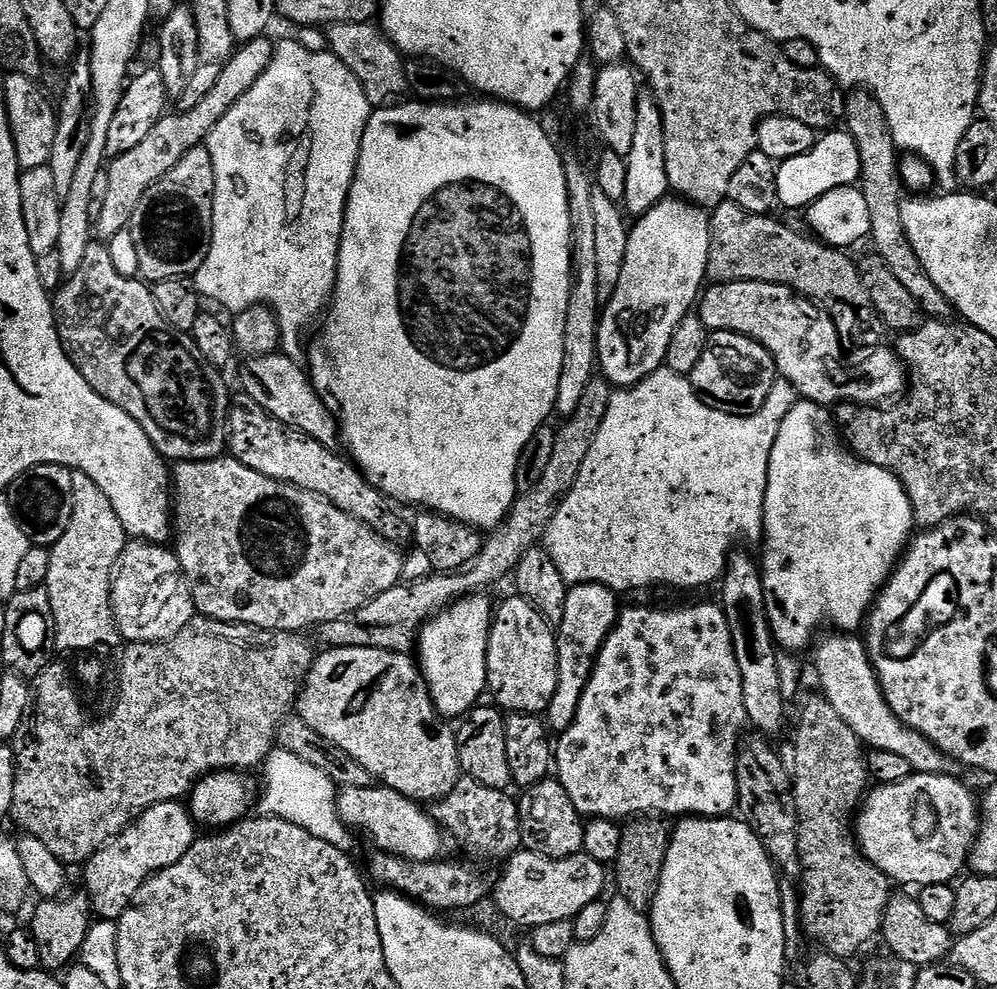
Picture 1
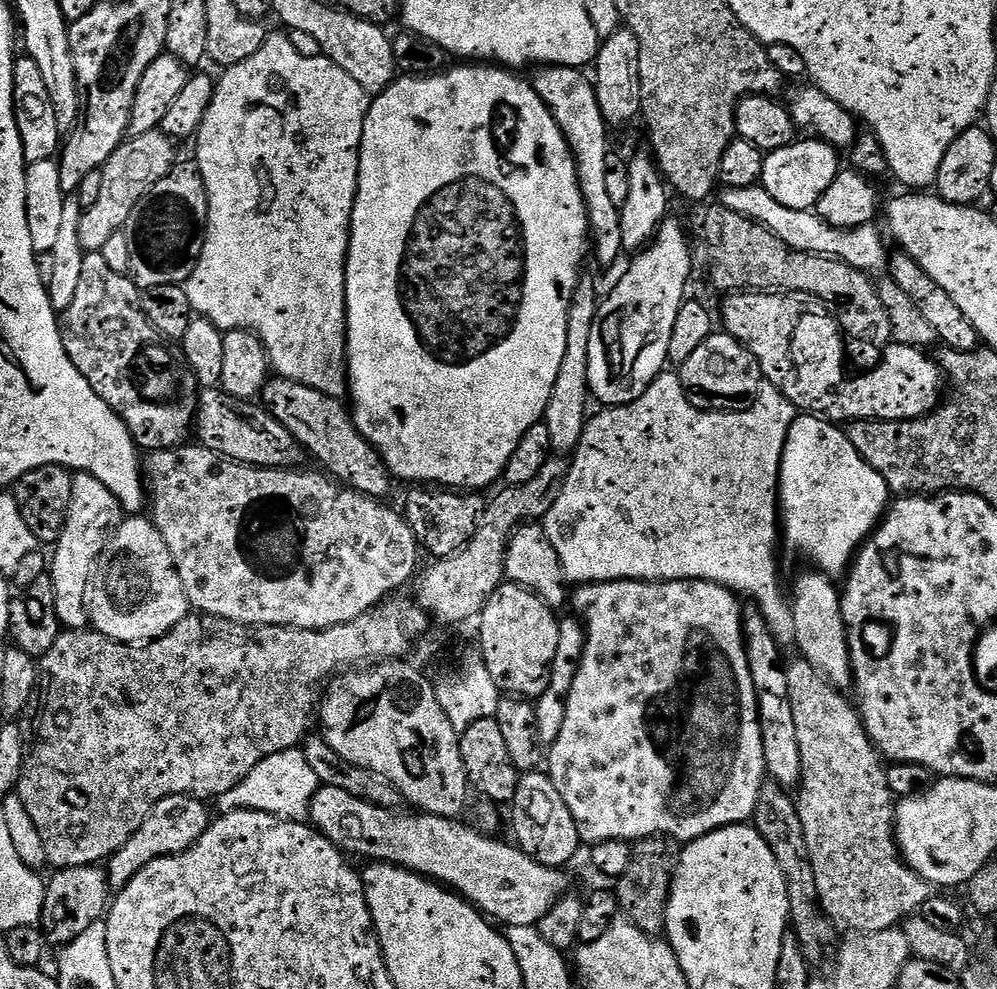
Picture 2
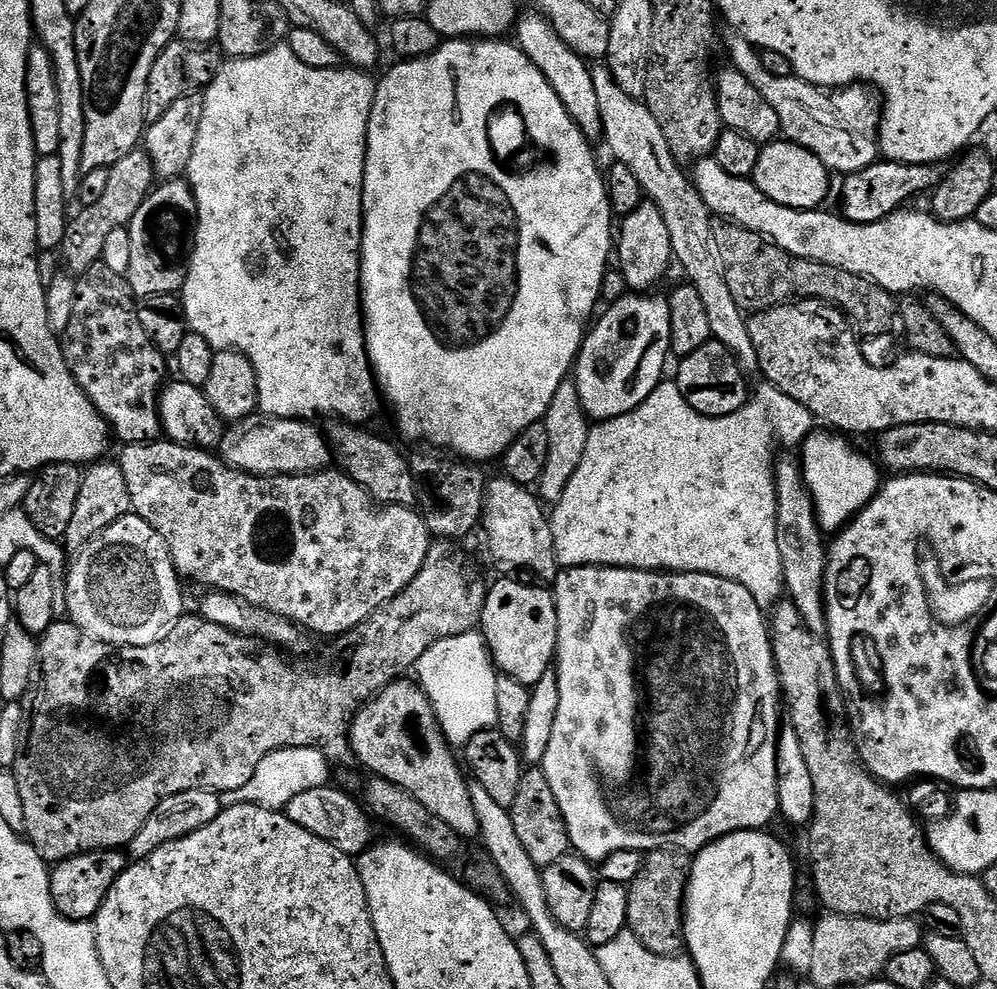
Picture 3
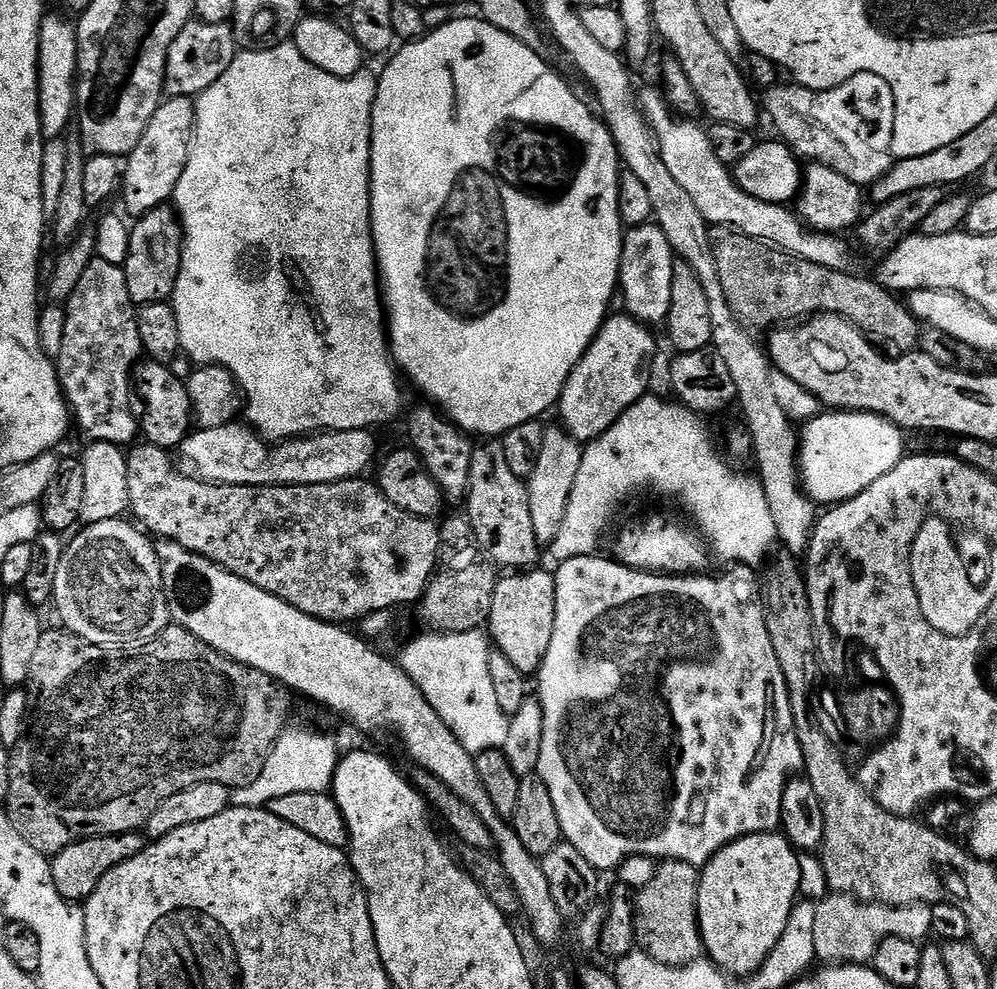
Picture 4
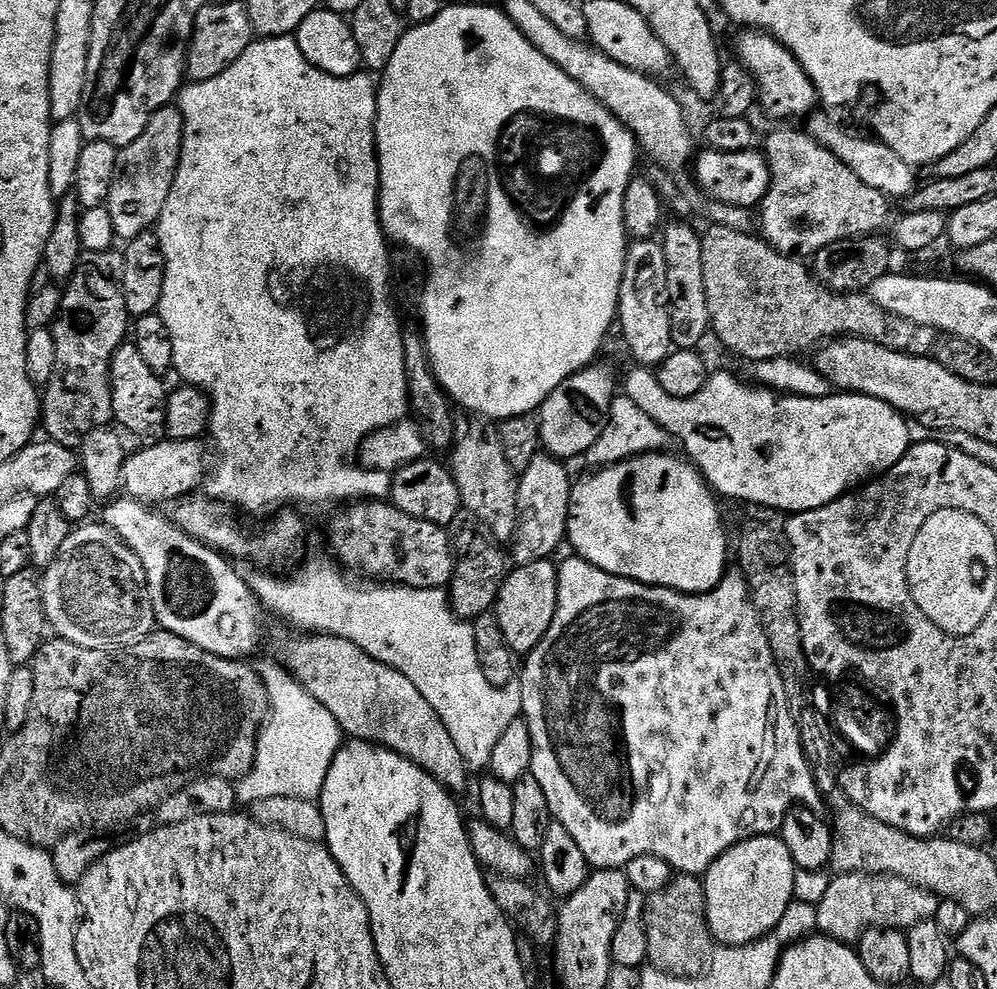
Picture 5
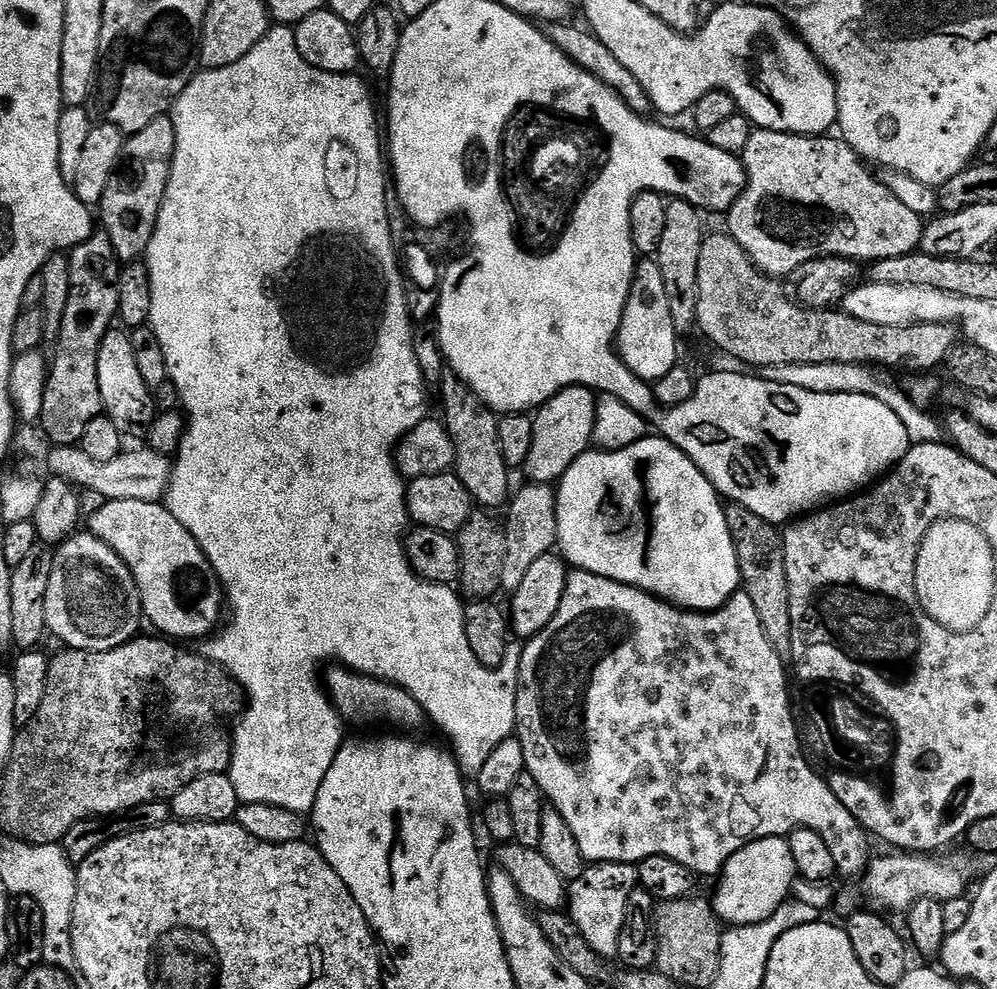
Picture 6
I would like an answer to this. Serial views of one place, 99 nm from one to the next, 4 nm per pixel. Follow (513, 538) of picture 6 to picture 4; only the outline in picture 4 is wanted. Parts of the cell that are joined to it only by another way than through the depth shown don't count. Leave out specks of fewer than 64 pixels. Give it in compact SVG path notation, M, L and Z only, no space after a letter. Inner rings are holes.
M562 426L555 427L545 427L542 455L538 458L538 466L534 466L534 474L530 474L526 481L530 498L530 526L534 530L534 538L542 546L551 546L554 538L558 538L562 518L566 518L566 502L570 502L570 490L574 490L574 478L578 478L578 466L582 466L584 453L581 441L575 440Z

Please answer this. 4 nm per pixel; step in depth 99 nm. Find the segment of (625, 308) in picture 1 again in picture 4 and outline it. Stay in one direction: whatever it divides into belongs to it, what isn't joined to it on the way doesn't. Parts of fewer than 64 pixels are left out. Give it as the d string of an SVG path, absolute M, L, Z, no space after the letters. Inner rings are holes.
M627 314L609 315L584 357L574 366L560 392L559 423L575 439L587 442L598 438L634 402L646 395L648 388L648 363L656 356L653 329Z

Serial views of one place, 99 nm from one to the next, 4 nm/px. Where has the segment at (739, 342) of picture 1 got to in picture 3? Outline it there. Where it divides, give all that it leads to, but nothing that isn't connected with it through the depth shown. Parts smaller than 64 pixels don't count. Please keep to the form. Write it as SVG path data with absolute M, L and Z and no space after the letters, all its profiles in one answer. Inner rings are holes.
M708 340L706 346L702 346L702 350L694 350L694 354L683 357L679 364L680 369L674 376L674 383L678 390L682 390L682 398L686 398L686 402L694 410L698 410L698 414L725 416L734 414L749 403L749 377L740 369L736 359L726 350L726 346L722 346L716 340Z

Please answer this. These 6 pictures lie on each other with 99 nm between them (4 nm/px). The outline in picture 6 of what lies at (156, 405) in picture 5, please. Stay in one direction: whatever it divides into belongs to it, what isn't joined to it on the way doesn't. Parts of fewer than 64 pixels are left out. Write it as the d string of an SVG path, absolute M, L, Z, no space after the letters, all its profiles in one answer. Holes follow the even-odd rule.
M123 327L109 328L106 338L102 338L102 346L98 346L98 390L102 394L103 415L108 416L122 434L128 432L128 424L143 429L158 415L153 389L142 382L138 362L134 362L132 337Z

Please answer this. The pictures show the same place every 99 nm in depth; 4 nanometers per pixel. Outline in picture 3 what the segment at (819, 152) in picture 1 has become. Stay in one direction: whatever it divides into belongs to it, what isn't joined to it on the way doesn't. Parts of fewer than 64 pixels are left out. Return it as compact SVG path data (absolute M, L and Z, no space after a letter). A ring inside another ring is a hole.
M780 138L761 147L758 166L754 166L754 174L750 179L762 194L766 194L766 198L782 206L816 210L823 205L820 203L828 196L830 173L818 157L810 154L810 150L797 144L789 144L787 140Z

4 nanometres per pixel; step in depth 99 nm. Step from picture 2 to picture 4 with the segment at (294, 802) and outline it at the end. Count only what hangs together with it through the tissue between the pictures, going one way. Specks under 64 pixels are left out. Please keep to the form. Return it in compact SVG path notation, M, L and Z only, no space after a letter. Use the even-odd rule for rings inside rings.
M292 728L281 732L268 756L262 774L250 786L235 789L230 800L238 808L263 808L274 798L282 798L295 792L328 792L336 773L338 751L336 744L320 732L308 728Z

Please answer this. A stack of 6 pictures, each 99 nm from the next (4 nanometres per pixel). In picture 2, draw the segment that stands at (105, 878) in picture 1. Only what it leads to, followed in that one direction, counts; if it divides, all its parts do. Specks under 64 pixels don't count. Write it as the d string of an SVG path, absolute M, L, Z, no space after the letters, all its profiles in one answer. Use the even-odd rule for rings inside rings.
M171 796L158 802L158 806L154 806L146 822L142 822L142 826L134 834L134 838L130 838L130 842L126 842L122 850L108 857L106 871L109 889L119 890L126 887L130 878L134 878L138 870L150 866L150 862L163 856L173 856L194 846L198 838L202 838L202 834L206 834L208 829L210 823L208 807L205 801L198 800L194 796Z

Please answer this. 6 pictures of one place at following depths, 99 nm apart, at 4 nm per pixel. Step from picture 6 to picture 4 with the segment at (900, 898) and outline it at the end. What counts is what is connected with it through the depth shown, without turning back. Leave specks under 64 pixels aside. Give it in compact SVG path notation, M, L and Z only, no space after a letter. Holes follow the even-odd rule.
M828 894L824 901L816 904L814 950L817 961L825 965L867 965L874 958L878 946L891 936L917 942L927 941L932 936L931 907L926 904L911 904L895 908L889 904L868 904L853 896L839 894Z

